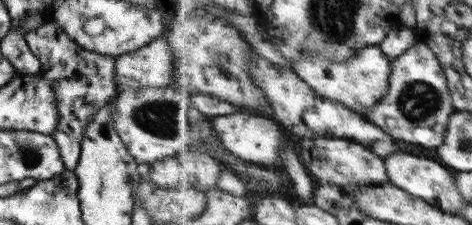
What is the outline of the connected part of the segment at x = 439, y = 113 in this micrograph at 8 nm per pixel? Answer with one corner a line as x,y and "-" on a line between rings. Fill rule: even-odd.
418,43
392,62
389,92
366,118
397,140
437,148
444,143
448,124
456,111
442,62
429,45

